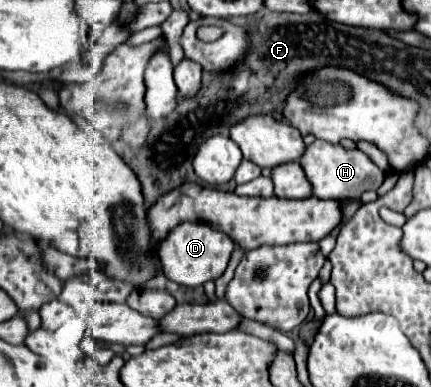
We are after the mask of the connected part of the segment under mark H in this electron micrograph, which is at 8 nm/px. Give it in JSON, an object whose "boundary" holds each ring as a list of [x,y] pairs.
{"boundary":[[[315,140],[311,146],[307,146],[301,158],[301,166],[307,174],[307,180],[313,184],[313,194],[323,200],[359,200],[363,192],[377,190],[385,180],[385,172],[373,164],[367,154],[357,148],[345,150],[341,144],[331,144],[325,140]]]}

